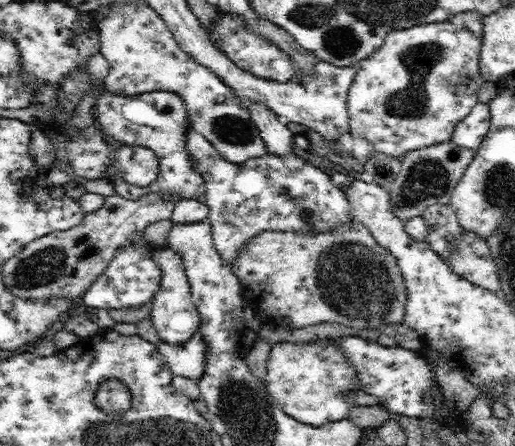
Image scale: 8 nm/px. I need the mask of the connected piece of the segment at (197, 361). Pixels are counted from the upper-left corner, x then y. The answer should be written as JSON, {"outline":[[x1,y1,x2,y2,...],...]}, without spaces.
{"outline":[[195,332,184,344,169,344,163,340,156,343,158,352,173,374,187,376,199,381,205,367,207,342,203,334]]}

